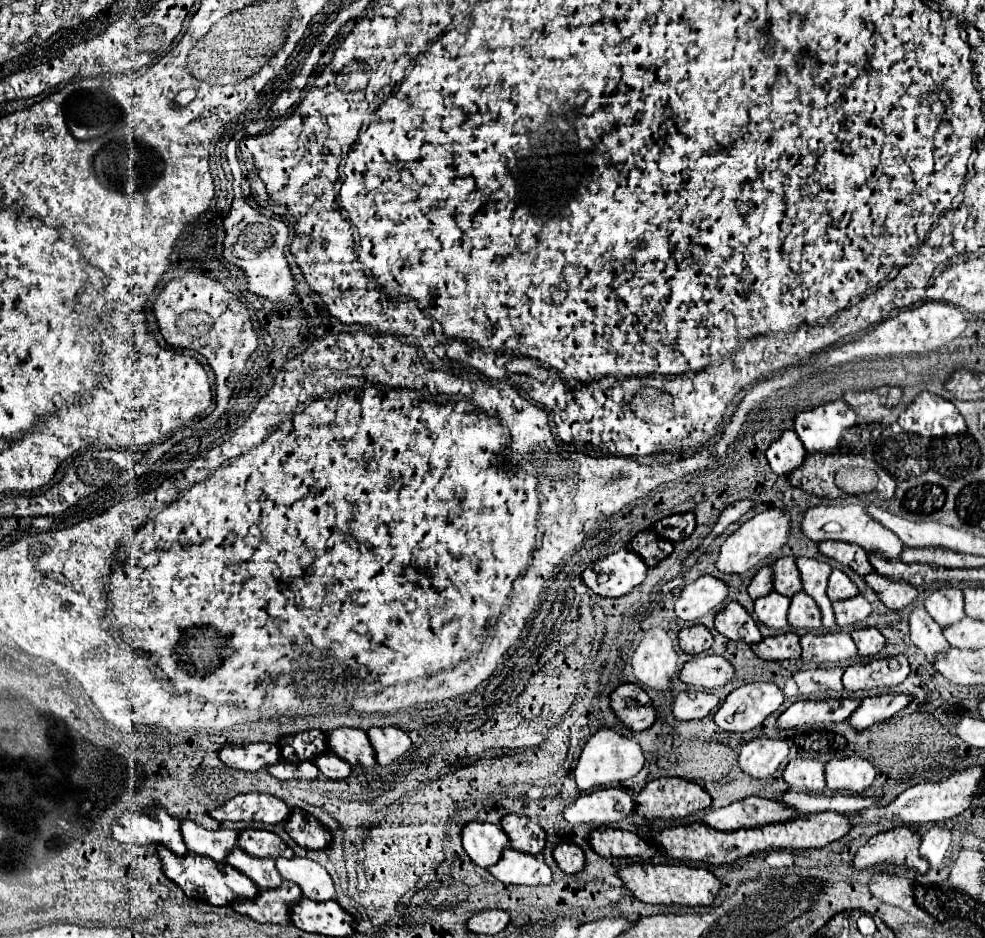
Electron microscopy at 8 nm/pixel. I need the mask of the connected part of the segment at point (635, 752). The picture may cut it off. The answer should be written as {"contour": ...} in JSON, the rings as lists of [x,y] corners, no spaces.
{"contour":[[[602,728],[598,730],[584,746],[580,758],[578,758],[578,766],[574,770],[576,774],[576,784],[582,792],[588,792],[588,790],[596,790],[596,788],[608,788],[608,786],[618,786],[620,782],[636,776],[644,766],[644,754],[640,750],[640,746],[610,730],[610,728]]]}

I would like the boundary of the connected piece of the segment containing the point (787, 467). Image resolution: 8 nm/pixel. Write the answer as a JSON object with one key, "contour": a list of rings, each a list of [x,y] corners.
{"contour":[[[784,432],[782,438],[778,438],[768,450],[766,458],[774,474],[778,476],[788,476],[794,472],[794,468],[800,468],[802,462],[806,460],[806,448],[798,440],[796,432]]]}

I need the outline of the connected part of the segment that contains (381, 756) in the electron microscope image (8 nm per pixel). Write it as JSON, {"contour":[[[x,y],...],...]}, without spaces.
{"contour":[[[388,726],[388,728],[370,728],[368,738],[374,746],[376,760],[382,766],[392,764],[394,760],[398,760],[412,746],[410,736],[404,730],[398,730],[398,728],[392,728],[392,726]]]}

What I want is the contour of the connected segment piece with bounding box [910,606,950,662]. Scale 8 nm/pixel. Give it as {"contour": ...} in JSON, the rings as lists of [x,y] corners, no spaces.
{"contour":[[[914,606],[910,614],[910,638],[926,654],[928,662],[934,662],[936,654],[950,650],[950,644],[942,636],[942,628],[930,618],[924,606]]]}

